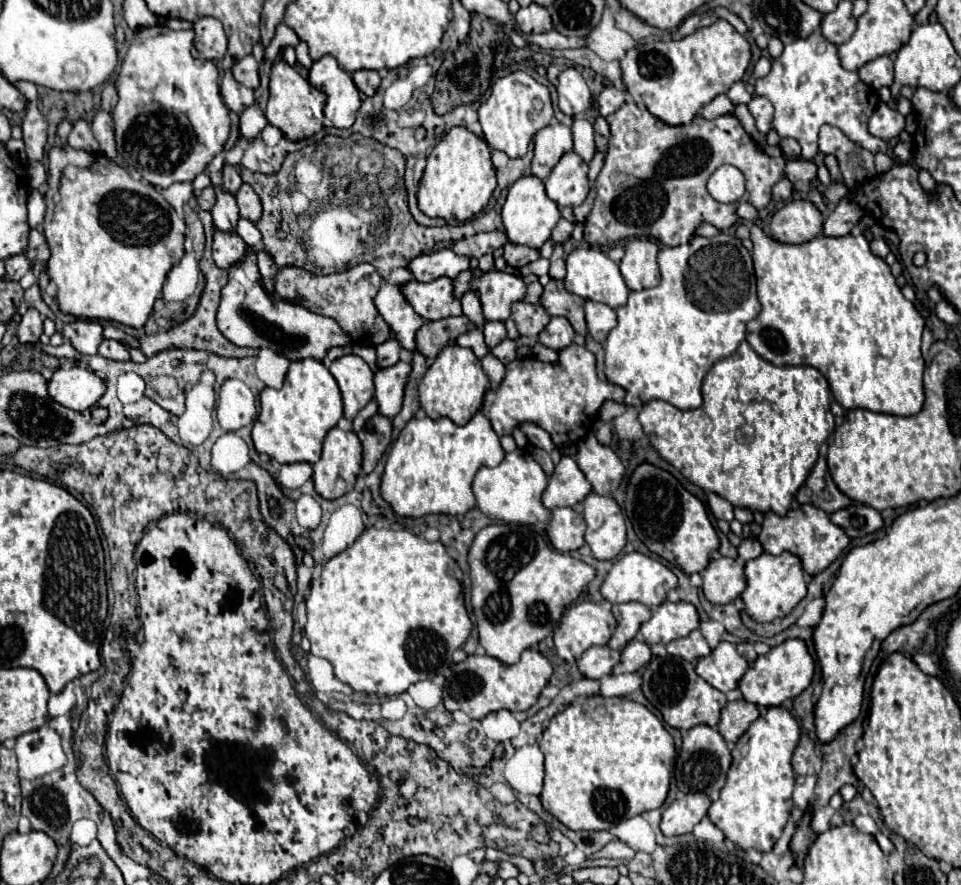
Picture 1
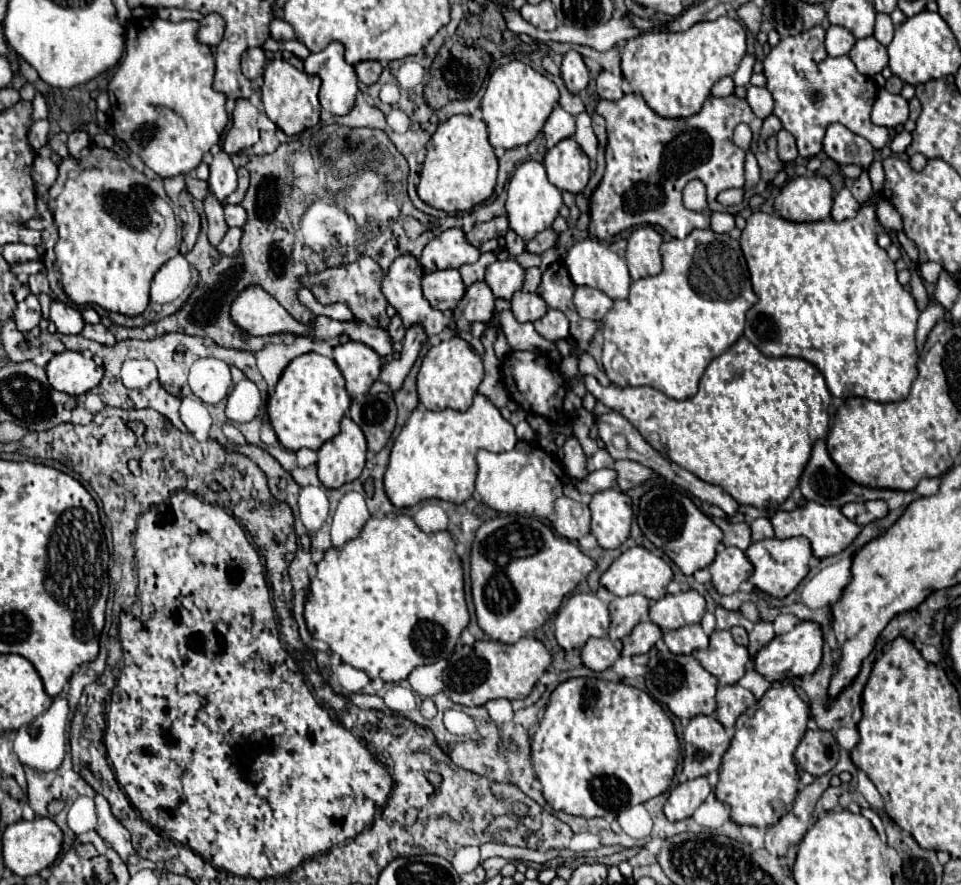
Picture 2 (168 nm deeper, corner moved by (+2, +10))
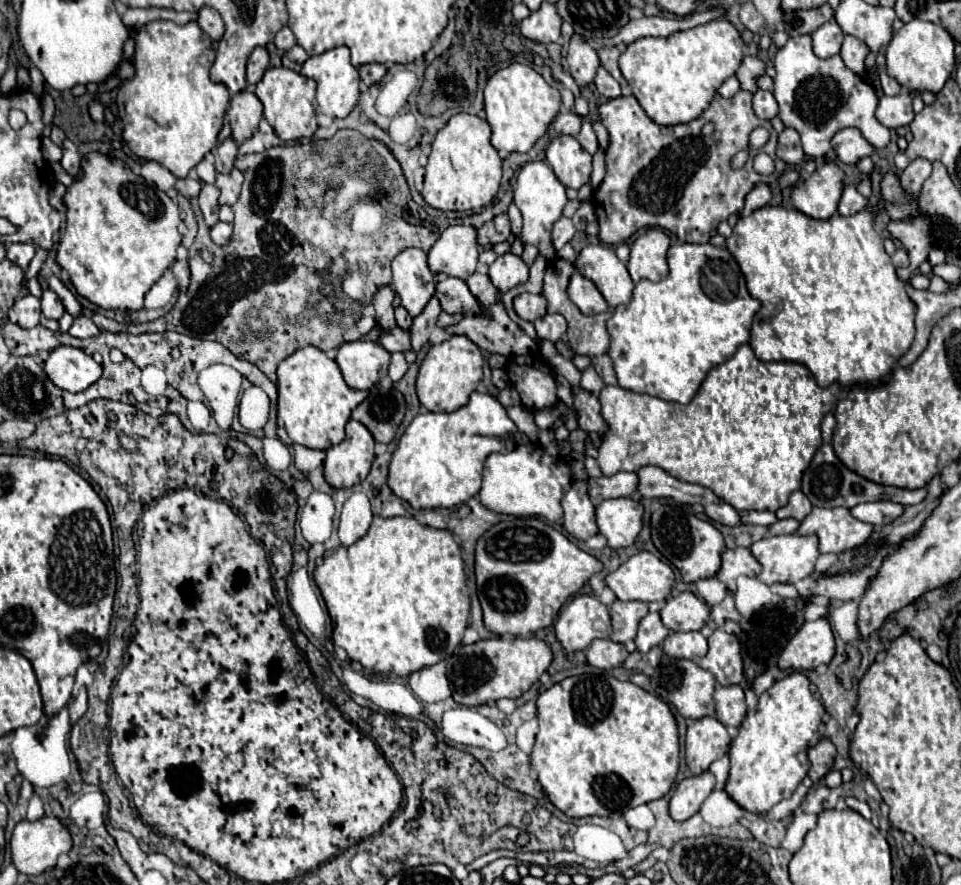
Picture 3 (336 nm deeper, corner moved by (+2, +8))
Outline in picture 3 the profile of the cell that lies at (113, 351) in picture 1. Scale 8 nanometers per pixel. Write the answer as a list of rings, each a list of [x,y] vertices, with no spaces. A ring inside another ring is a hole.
[[[79,316],[79,318],[73,320],[73,326],[69,328],[69,334],[75,336],[75,338],[93,338],[93,336],[99,336],[101,330],[93,324],[91,318]]]

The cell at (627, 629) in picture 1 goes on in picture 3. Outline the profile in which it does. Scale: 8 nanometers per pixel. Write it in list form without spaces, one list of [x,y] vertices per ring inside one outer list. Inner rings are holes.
[[[615,600],[611,604],[609,614],[611,614],[611,620],[613,620],[611,640],[613,642],[627,642],[627,640],[635,638],[637,626],[639,626],[641,618],[647,614],[647,602]]]

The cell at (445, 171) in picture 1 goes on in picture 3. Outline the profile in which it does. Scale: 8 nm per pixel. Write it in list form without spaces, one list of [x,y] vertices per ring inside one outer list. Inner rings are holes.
[[[455,114],[437,132],[433,140],[433,150],[425,166],[425,186],[423,198],[429,206],[449,212],[449,210],[479,210],[487,206],[501,182],[501,158],[489,142],[491,128],[487,120],[471,114]]]

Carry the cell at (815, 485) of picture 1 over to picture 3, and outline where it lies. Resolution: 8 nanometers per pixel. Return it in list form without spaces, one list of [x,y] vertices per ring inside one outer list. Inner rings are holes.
[[[823,444],[823,446],[815,452],[815,456],[813,456],[813,460],[811,460],[811,466],[809,466],[807,472],[803,474],[801,492],[811,500],[813,506],[823,506],[823,508],[837,508],[837,506],[853,508],[853,506],[861,504],[861,502],[873,502],[873,500],[891,500],[891,502],[909,506],[909,504],[919,504],[919,502],[925,498],[925,494],[927,494],[925,488],[905,490],[905,488],[881,486],[881,484],[869,482],[867,478],[851,472],[851,470],[835,456],[831,444]]]

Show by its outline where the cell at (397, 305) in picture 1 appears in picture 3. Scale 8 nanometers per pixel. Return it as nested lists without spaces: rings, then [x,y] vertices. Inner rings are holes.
[[[407,248],[393,260],[393,290],[411,318],[419,316],[435,294],[435,280],[427,266],[427,254]]]

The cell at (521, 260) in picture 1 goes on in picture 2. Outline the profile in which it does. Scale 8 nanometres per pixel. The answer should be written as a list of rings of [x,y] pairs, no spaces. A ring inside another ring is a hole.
[[[547,228],[543,232],[539,232],[531,242],[527,242],[527,250],[535,252],[535,254],[543,254],[545,250],[553,248],[559,240],[559,232],[555,232],[553,228]]]

